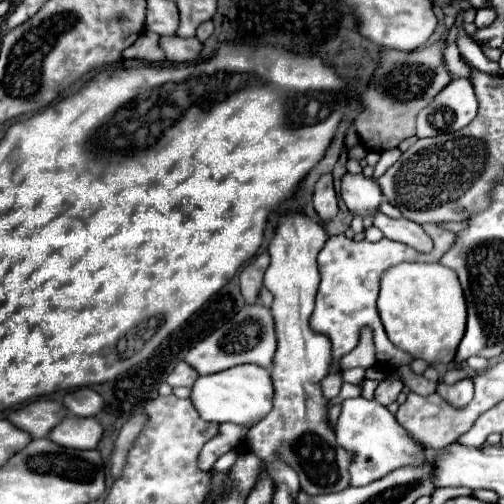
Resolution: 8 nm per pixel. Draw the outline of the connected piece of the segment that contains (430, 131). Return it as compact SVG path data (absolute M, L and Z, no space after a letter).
M452 80L430 106L418 114L418 138L438 136L444 132L456 132L468 126L478 112L474 86L470 80Z

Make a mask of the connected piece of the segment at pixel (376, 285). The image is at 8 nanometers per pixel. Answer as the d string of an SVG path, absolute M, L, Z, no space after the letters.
M436 224L423 225L424 230L432 242L434 250L430 254L422 254L406 244L382 238L378 242L368 242L368 240L350 240L344 234L330 236L324 250L318 254L317 263L322 274L322 282L318 288L316 296L316 308L310 318L310 326L314 332L324 334L332 342L332 364L330 372L340 372L340 358L348 352L352 352L360 340L360 330L362 328L372 328L374 336L374 346L376 346L376 364L384 370L394 370L402 364L410 366L414 358L406 356L404 350L396 348L380 322L378 310L376 310L376 298L380 290L380 274L400 262L438 262L440 256L456 242L456 234L440 228Z

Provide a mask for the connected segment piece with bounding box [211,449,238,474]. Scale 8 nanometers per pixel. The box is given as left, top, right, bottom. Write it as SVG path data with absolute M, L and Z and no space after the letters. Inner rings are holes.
M232 449L228 453L221 456L217 460L213 469L211 470L212 474L214 474L216 472L226 471L229 468L231 468L233 466L233 464L235 463L236 459L237 459L237 454L236 453L238 453L237 449ZM233 452L235 452L235 453L233 453Z

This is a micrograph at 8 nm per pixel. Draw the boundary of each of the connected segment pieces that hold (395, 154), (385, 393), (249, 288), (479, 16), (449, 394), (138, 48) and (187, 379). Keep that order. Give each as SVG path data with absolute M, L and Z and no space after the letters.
M394 148L394 150L388 150L388 152L382 152L382 158L380 158L380 162L376 164L376 168L374 168L373 177L378 178L378 176L382 176L400 158L400 150L398 148Z
M384 378L384 380L380 382L380 386L376 388L374 400L380 402L382 406L388 406L388 404L396 402L398 394L402 392L402 388L404 388L404 384L402 384L400 380L396 380L396 378Z
M262 252L256 260L252 260L248 266L242 268L240 288L242 288L242 294L244 294L248 304L260 302L258 290L262 288L262 278L264 278L264 272L266 272L268 264L270 264L270 256L268 256L268 252Z
M480 8L480 10L476 12L474 24L476 24L476 28L486 28L486 26L490 26L494 20L496 20L496 12L494 12L492 8Z
M464 378L452 386L444 384L444 382L438 382L438 394L442 394L444 400L448 400L452 406L466 406L472 396L474 396L474 386L472 386L472 380L470 378Z
M154 32L142 34L130 48L124 50L126 60L142 60L142 62L152 62L152 64L162 64L166 60L164 52L160 50L160 36Z
M180 362L180 364L174 368L174 372L168 374L166 382L168 382L170 386L174 386L174 388L176 388L176 386L192 386L198 376L200 376L200 374L198 374L188 362Z

